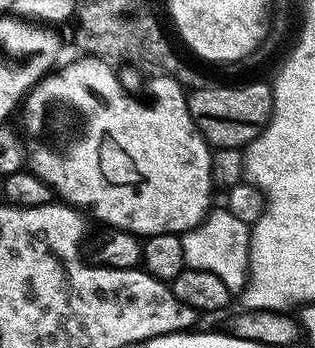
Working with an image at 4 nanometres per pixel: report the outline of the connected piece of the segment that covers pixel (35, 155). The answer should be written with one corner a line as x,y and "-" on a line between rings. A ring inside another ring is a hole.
88,54
81,57
83,57
82,60
73,60
66,68
58,67
52,74
46,74
34,88
29,90
28,96
20,105
19,117
21,116
21,124
25,127
23,145
24,155
27,157
28,171
34,172
42,182
49,185
64,203
78,210
90,208
93,211
94,218
102,220
105,224
110,224
110,229
132,232
138,238
163,234
164,232
178,234
189,232
197,224
201,223
205,219
206,213
210,211
209,191
214,191
215,185
211,174
213,152
211,146
205,140
205,135
197,129
195,122
191,118
186,89
174,76
162,75
160,77
162,80
157,80
153,84
153,104
144,104
141,98
125,92
120,84
120,78
115,71
114,65
108,59
102,58
100,55

